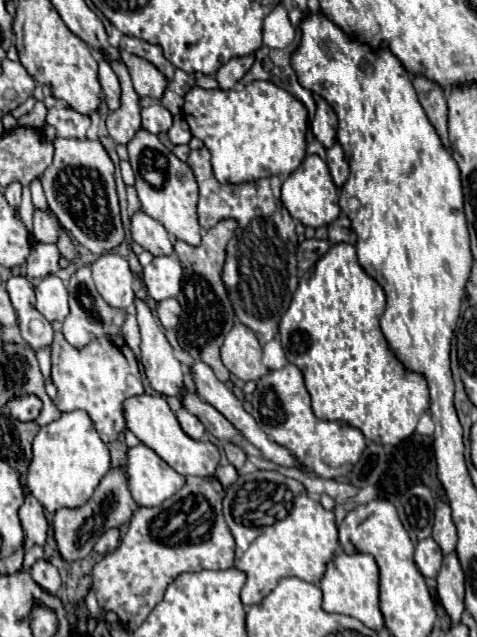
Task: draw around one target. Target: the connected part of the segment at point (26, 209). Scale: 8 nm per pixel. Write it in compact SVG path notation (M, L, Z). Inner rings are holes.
M24 185L22 187L22 203L20 203L20 217L24 221L24 225L28 227L28 231L32 229L32 215L34 215L34 205L30 199L30 189Z

